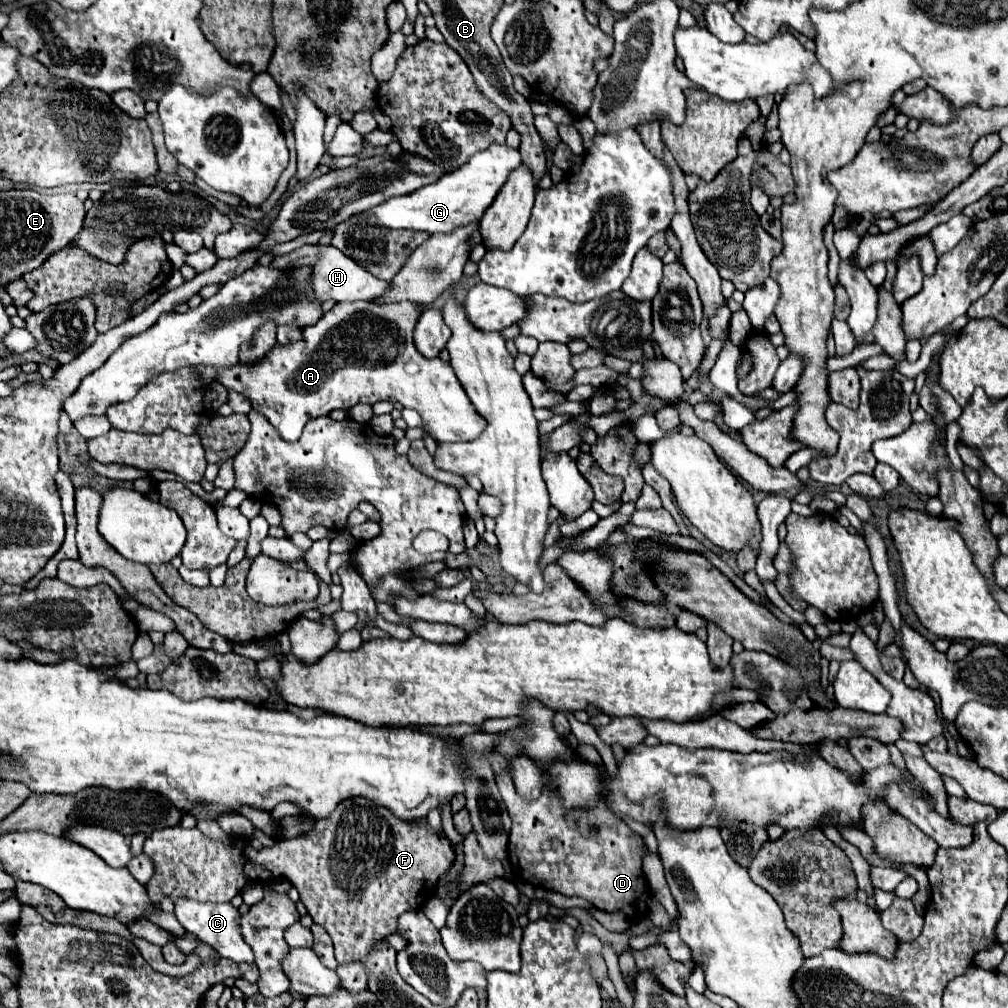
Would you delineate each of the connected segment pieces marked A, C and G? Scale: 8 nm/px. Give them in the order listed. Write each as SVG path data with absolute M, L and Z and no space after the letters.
M367 301L337 303L329 313L325 313L315 325L303 329L303 339L291 345L275 345L257 363L237 363L227 369L197 365L193 371L203 383L221 383L231 391L241 393L251 401L251 407L261 411L273 427L287 441L297 441L307 419L329 415L333 409L351 409L357 403L377 403L377 401L397 401L407 409L415 409L423 417L423 429L439 443L457 443L477 439L487 421L475 413L467 393L459 387L453 367L441 359L423 359L413 345L413 327L421 309L413 303L395 305L373 305Z
M179 899L175 903L175 915L177 915L177 921L189 933L195 933L203 943L211 945L219 953L219 957L229 959L233 963L249 963L249 965L255 963L253 951L241 935L241 927L239 927L241 913L231 903L195 903L189 899Z
M491 145L485 151L475 153L463 167L453 173L443 175L439 181L413 191L411 195L389 199L379 207L373 207L375 215L385 227L391 229L413 229L433 233L451 233L471 221L481 219L483 211L493 203L509 173L521 165L521 155L517 149L507 145Z

